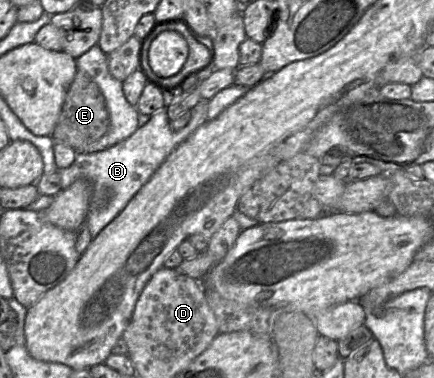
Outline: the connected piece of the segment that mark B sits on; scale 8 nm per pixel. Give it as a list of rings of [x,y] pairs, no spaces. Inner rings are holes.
[[[201,99],[190,110],[189,123],[179,131],[172,130],[167,108],[164,107],[155,112],[146,124],[139,126],[127,139],[99,152],[76,154],[71,166],[57,170],[61,178],[62,189],[68,188],[78,179],[86,179],[91,183],[92,196],[87,226],[92,238],[95,238],[126,207],[172,150],[208,121],[208,101]]]

